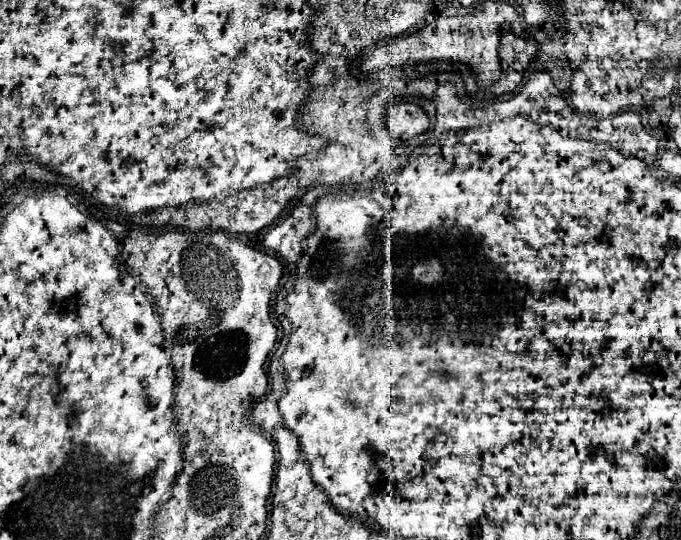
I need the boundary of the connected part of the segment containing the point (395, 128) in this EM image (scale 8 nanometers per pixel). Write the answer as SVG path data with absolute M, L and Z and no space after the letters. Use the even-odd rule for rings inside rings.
M393 104L387 108L385 114L387 126L391 126L393 138L409 140L417 134L423 134L429 128L429 118L417 104Z

